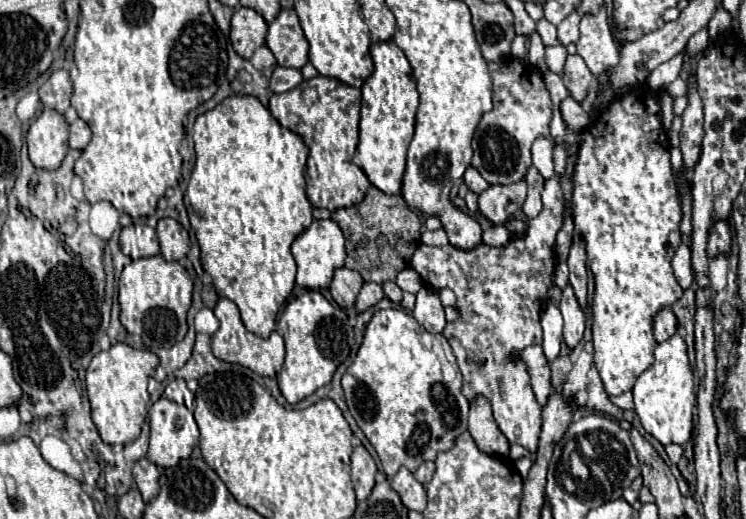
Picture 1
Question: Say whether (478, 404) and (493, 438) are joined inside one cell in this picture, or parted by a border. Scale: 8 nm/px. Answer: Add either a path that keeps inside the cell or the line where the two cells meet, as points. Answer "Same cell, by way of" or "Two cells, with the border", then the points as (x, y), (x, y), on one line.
Same cell, by way of (481, 422)

